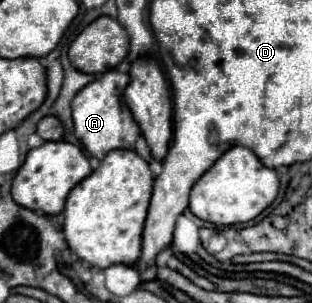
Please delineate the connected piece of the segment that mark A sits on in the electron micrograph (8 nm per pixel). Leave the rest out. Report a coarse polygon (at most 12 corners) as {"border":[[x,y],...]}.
{"border":[[114,69],[72,101],[74,135],[96,159],[132,149],[140,127]]}

